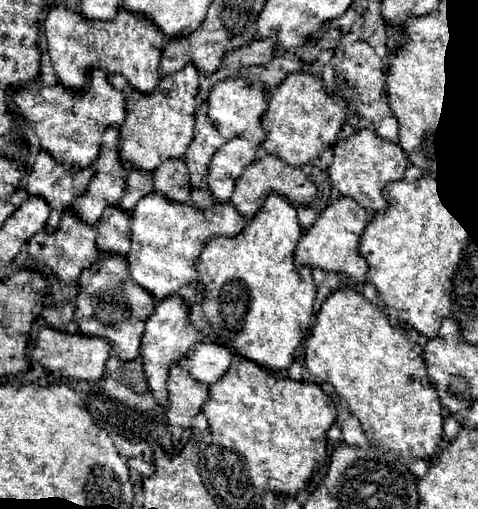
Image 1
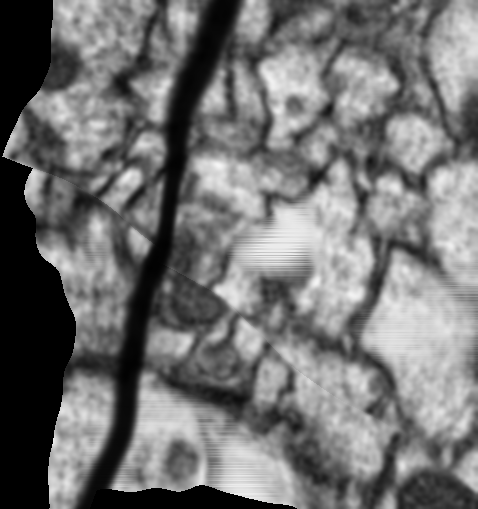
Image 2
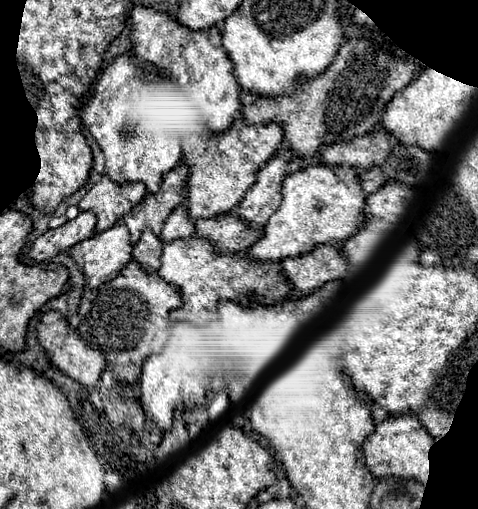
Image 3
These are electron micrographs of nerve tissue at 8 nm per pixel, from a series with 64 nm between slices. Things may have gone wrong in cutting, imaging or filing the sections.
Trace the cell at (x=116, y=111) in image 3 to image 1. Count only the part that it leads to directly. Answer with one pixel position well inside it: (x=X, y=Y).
(x=71, y=125)

